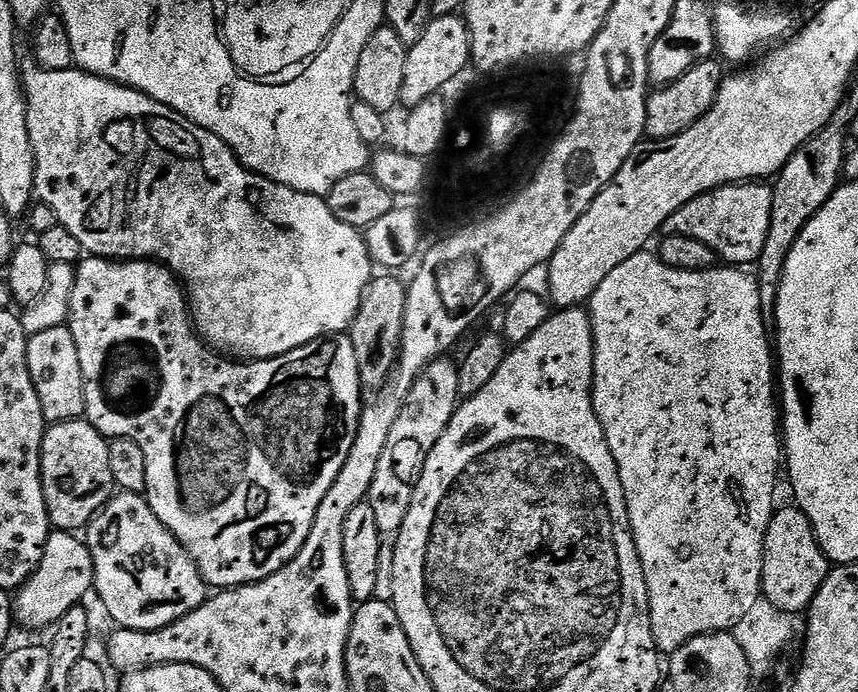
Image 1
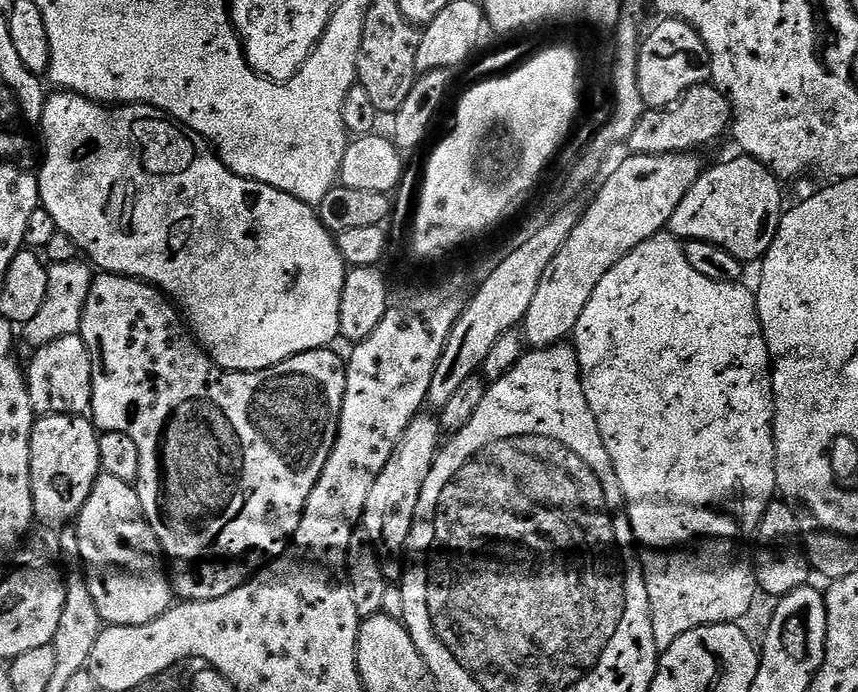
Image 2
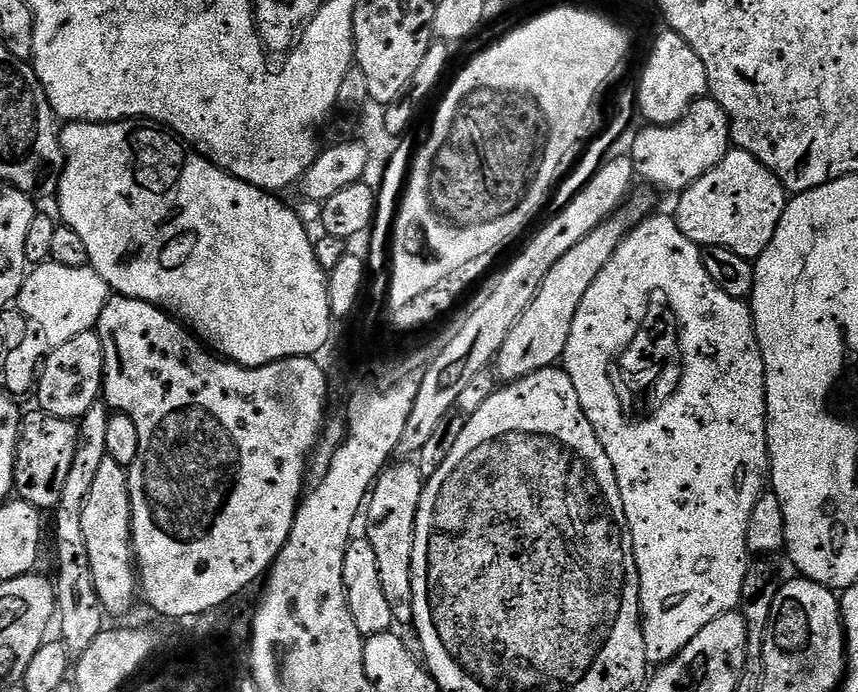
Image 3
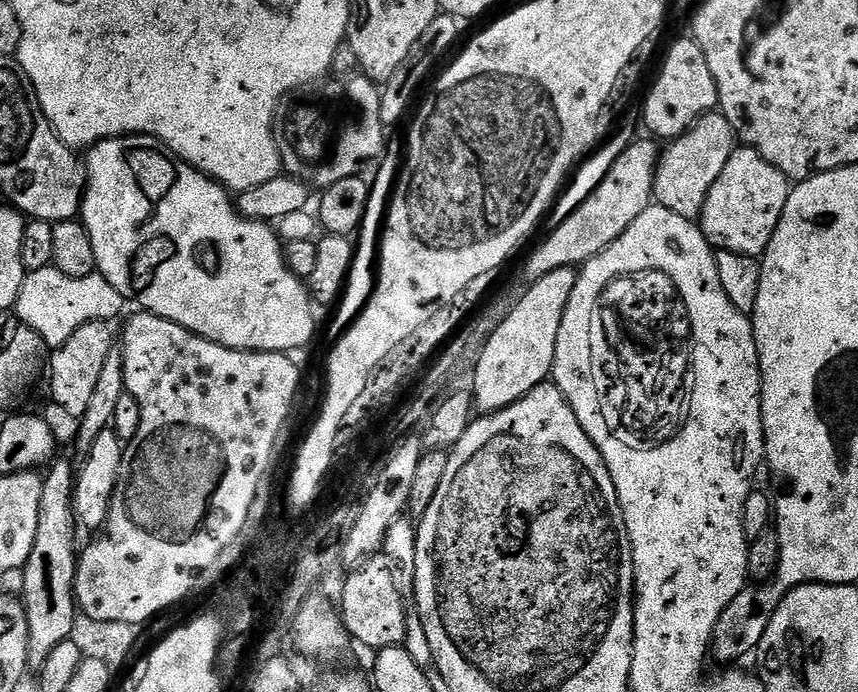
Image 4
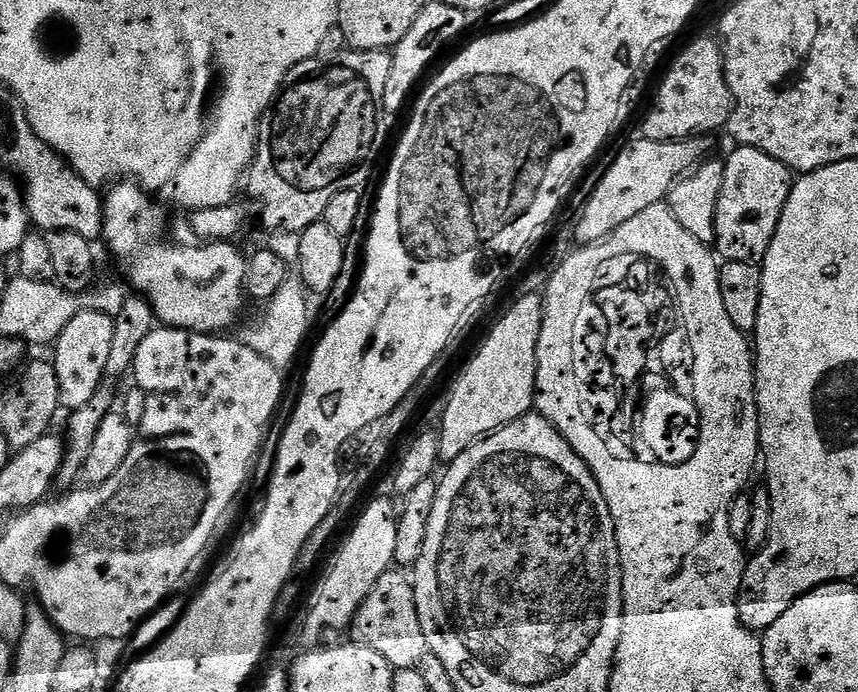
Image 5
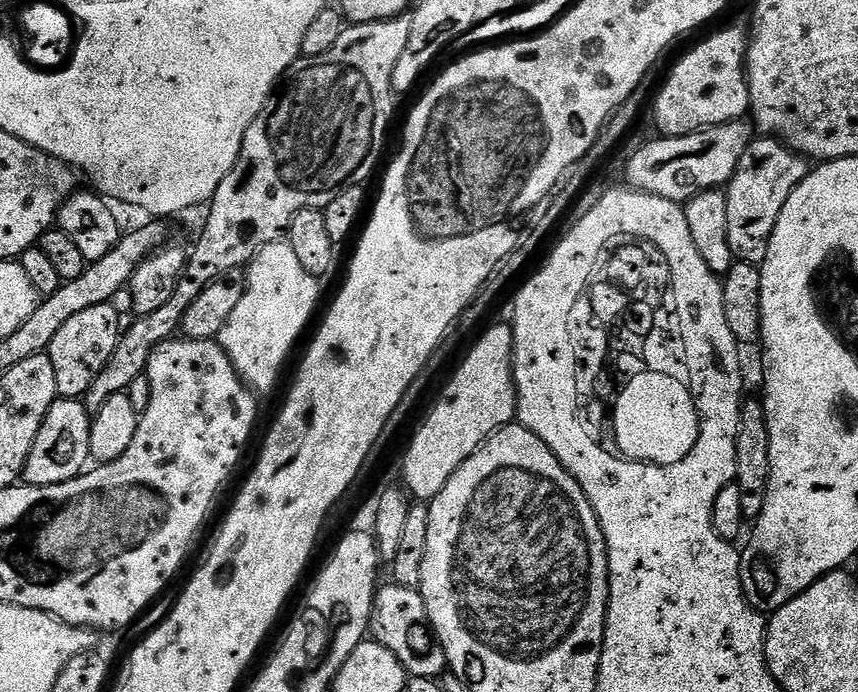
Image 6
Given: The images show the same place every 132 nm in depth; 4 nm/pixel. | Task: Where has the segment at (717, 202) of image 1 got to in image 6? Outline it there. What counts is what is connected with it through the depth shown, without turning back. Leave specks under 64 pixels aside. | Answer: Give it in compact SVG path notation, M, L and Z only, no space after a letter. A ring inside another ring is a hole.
M771 138L753 139L738 162L738 170L734 170L732 179L726 185L726 230L730 250L739 263L757 266L764 263L774 226L778 226L778 214L782 214L786 198L794 194L809 171L809 161L799 152L787 148L783 142Z

